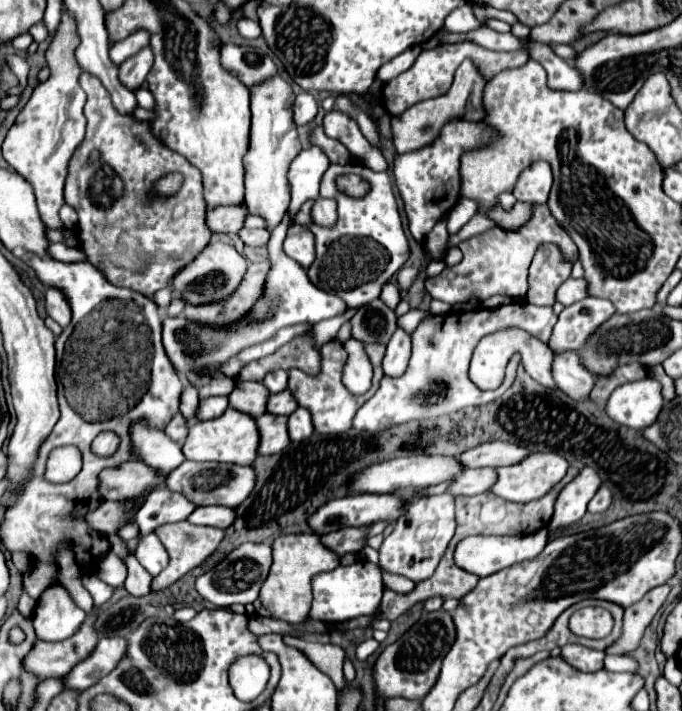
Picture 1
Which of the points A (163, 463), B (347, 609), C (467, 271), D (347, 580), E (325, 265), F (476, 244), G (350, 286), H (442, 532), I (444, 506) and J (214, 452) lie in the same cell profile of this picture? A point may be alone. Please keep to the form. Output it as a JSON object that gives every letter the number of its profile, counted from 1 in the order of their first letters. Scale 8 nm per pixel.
{"A":1,"B":2,"C":3,"D":2,"E":4,"F":3,"G":4,"H":5,"I":5,"J":6}

